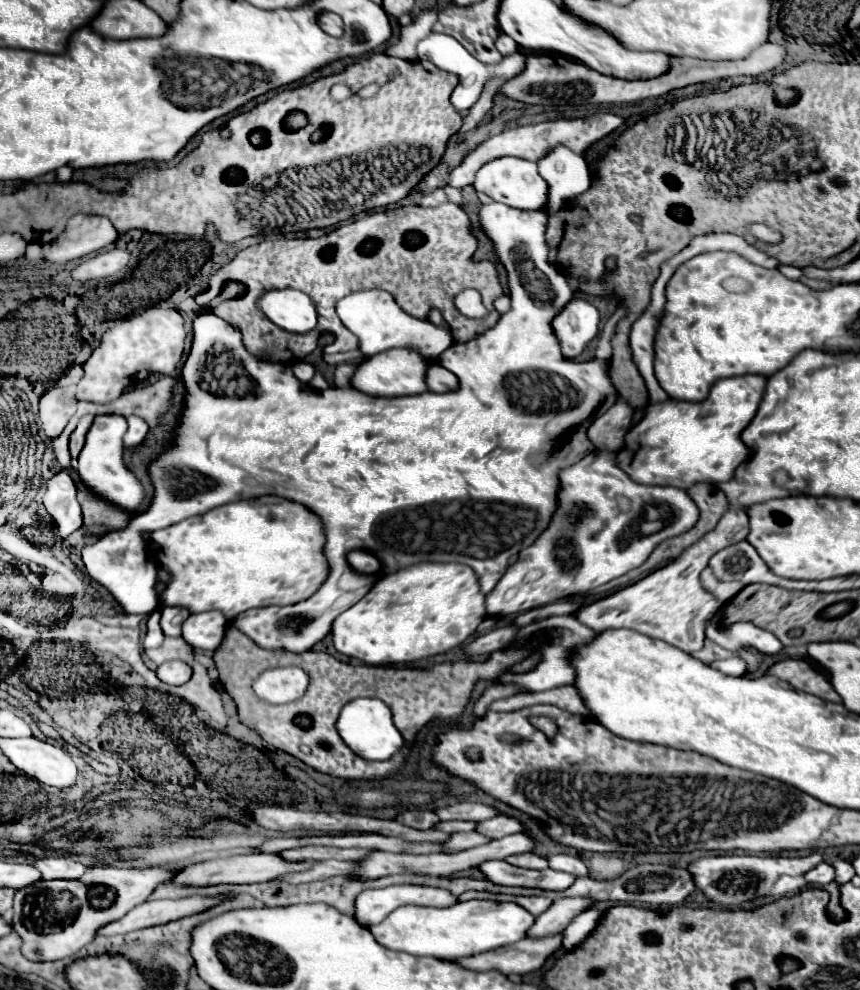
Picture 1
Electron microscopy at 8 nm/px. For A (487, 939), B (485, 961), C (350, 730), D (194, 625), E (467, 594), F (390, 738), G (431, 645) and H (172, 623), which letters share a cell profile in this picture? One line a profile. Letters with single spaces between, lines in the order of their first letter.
A
B
C F
D
E G
H

